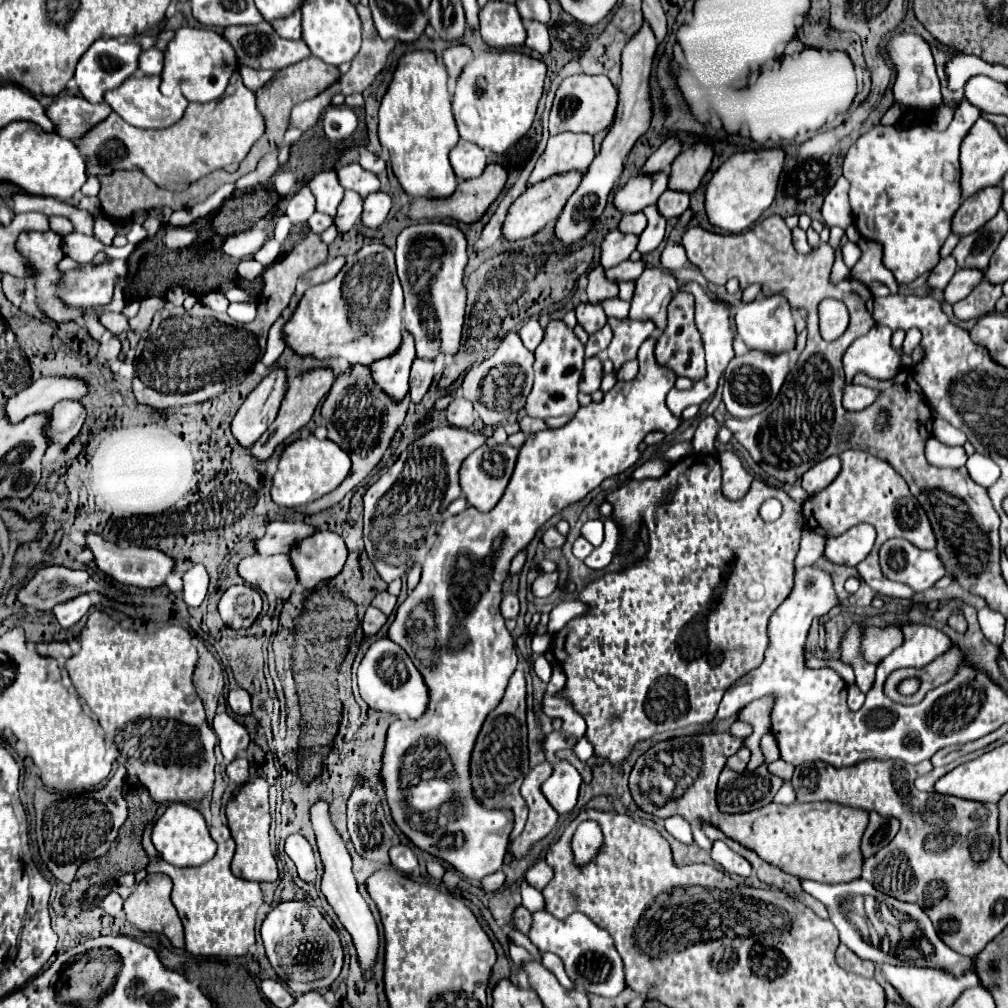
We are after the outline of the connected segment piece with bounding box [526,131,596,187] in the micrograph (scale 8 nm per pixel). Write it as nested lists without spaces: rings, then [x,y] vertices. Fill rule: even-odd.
[[[558,133],[548,139],[544,153],[538,157],[534,171],[526,187],[532,187],[556,173],[568,171],[584,171],[590,167],[594,159],[592,135],[586,133]]]

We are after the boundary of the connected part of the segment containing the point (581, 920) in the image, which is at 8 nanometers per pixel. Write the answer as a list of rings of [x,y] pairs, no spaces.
[[[534,911],[528,937],[540,951],[550,951],[562,959],[568,977],[574,981],[578,989],[584,989],[586,993],[596,993],[602,997],[616,997],[626,987],[622,959],[614,947],[612,937],[596,923],[592,923],[584,913],[578,913],[576,917],[568,917],[560,921],[548,915],[546,911]]]

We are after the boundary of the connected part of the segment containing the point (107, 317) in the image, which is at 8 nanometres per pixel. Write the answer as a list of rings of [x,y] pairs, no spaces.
[[[104,313],[100,317],[100,321],[104,323],[104,327],[108,329],[110,335],[120,335],[120,333],[128,331],[128,319],[122,313]]]

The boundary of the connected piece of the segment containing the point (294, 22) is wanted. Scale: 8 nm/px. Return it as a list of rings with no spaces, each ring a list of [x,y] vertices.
[[[294,11],[290,17],[272,21],[272,27],[276,29],[278,35],[286,39],[300,39],[300,11]]]

